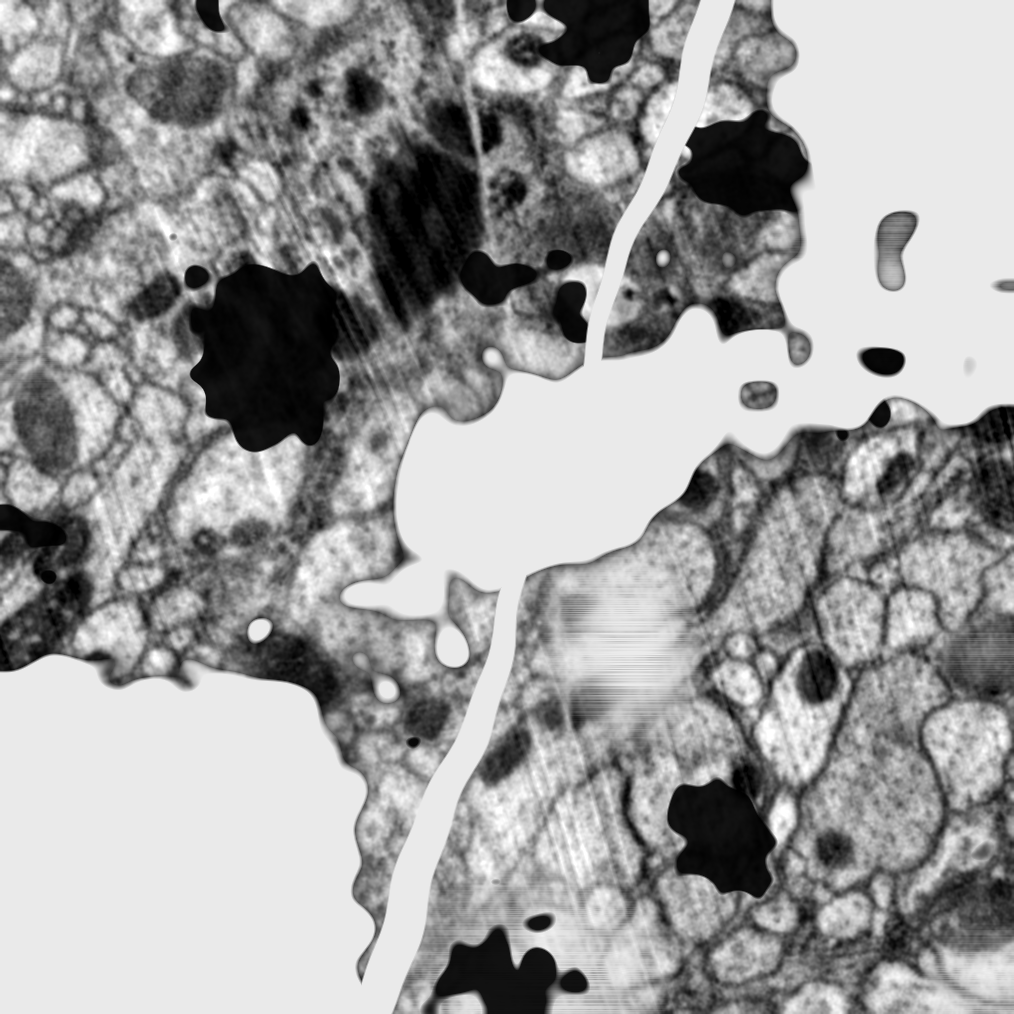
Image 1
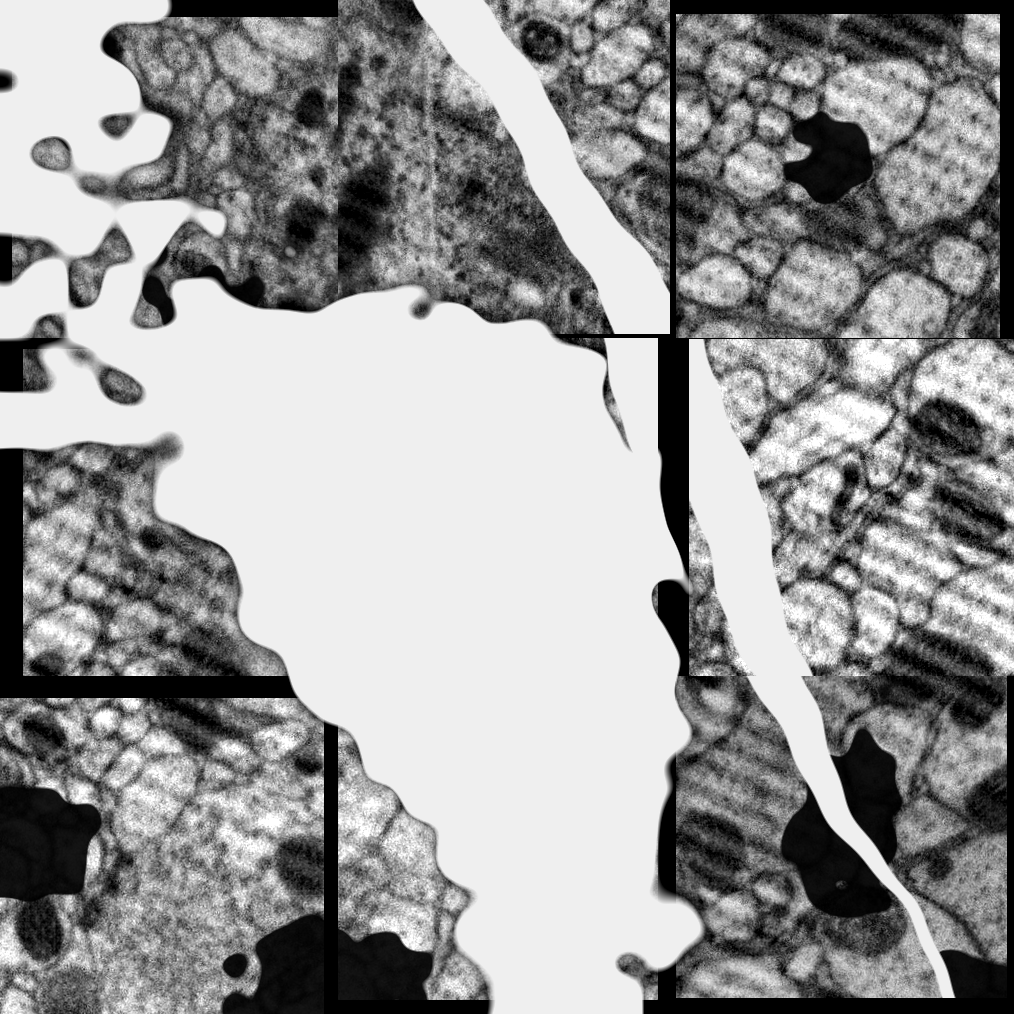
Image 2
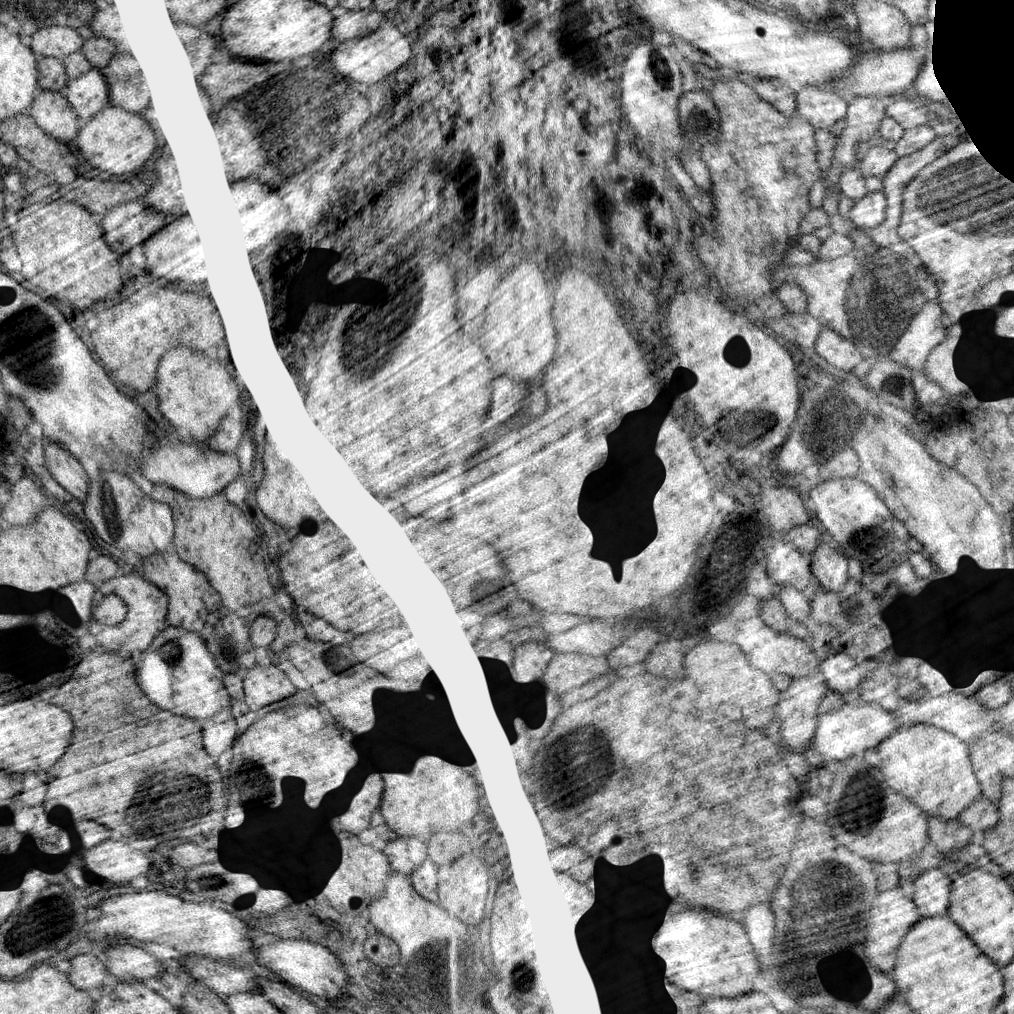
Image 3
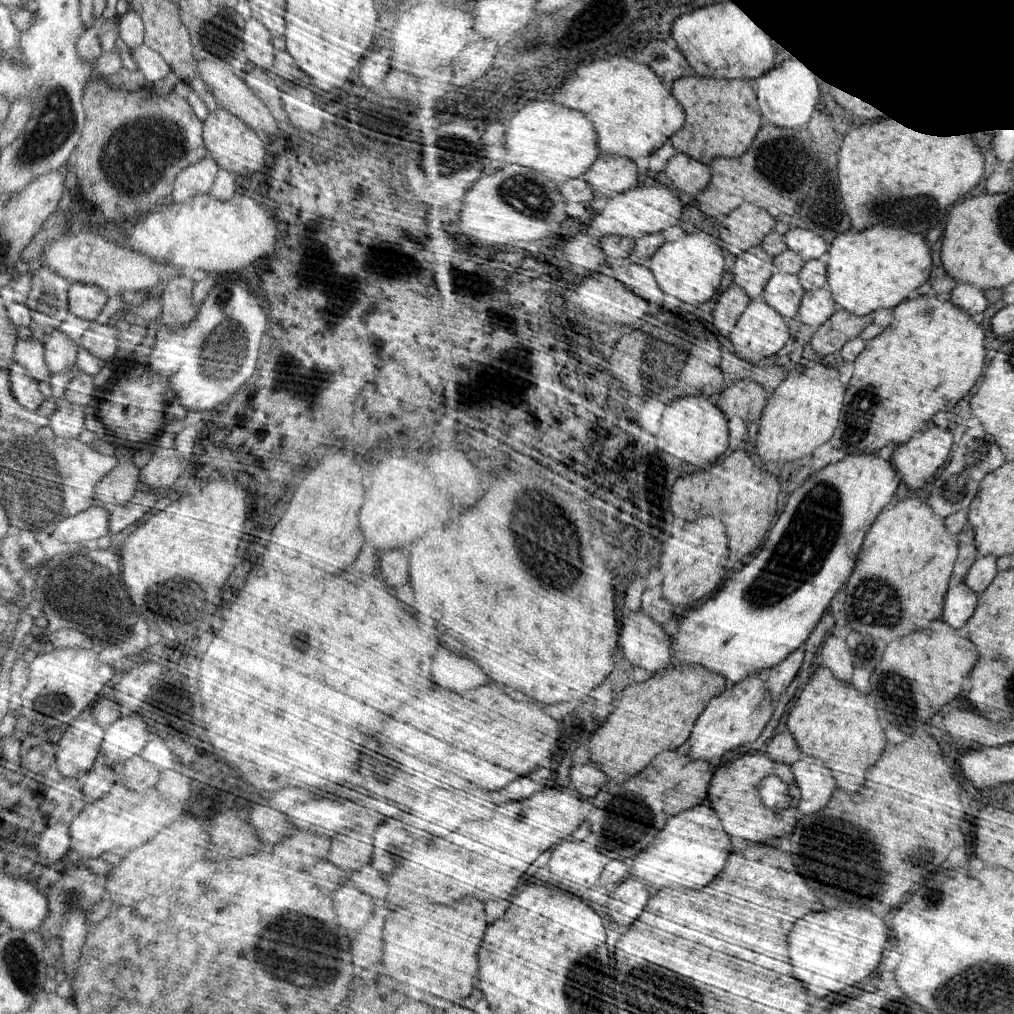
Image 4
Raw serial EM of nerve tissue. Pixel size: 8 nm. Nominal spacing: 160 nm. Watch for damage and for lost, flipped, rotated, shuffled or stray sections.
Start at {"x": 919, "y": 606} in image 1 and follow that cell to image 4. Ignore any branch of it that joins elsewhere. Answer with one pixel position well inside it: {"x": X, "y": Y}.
{"x": 817, "y": 781}

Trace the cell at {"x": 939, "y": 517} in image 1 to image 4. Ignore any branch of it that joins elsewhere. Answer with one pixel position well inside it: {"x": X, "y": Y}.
{"x": 835, "y": 653}

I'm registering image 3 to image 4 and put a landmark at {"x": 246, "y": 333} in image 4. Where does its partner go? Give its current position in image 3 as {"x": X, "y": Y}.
{"x": 638, "y": 106}

